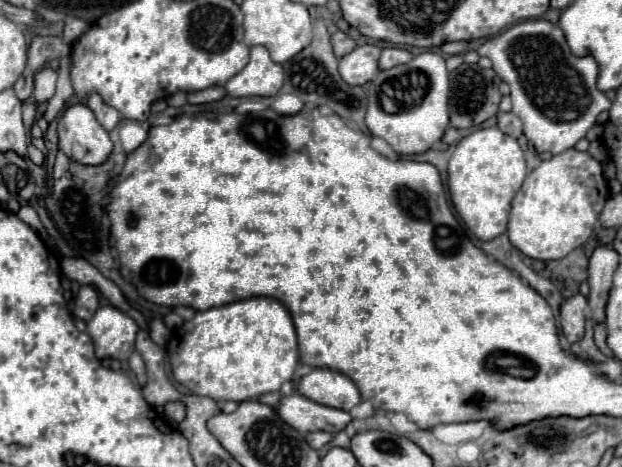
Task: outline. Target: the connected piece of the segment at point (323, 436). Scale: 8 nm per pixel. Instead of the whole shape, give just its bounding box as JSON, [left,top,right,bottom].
[307,431,333,449]

